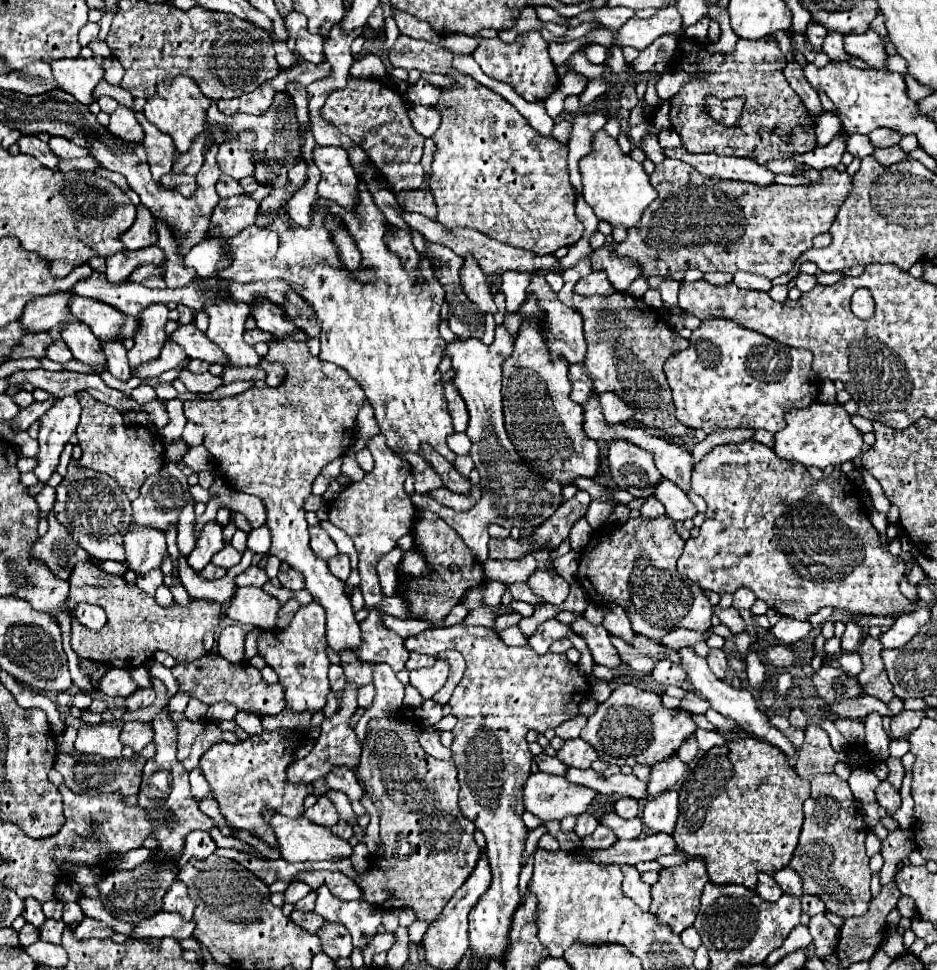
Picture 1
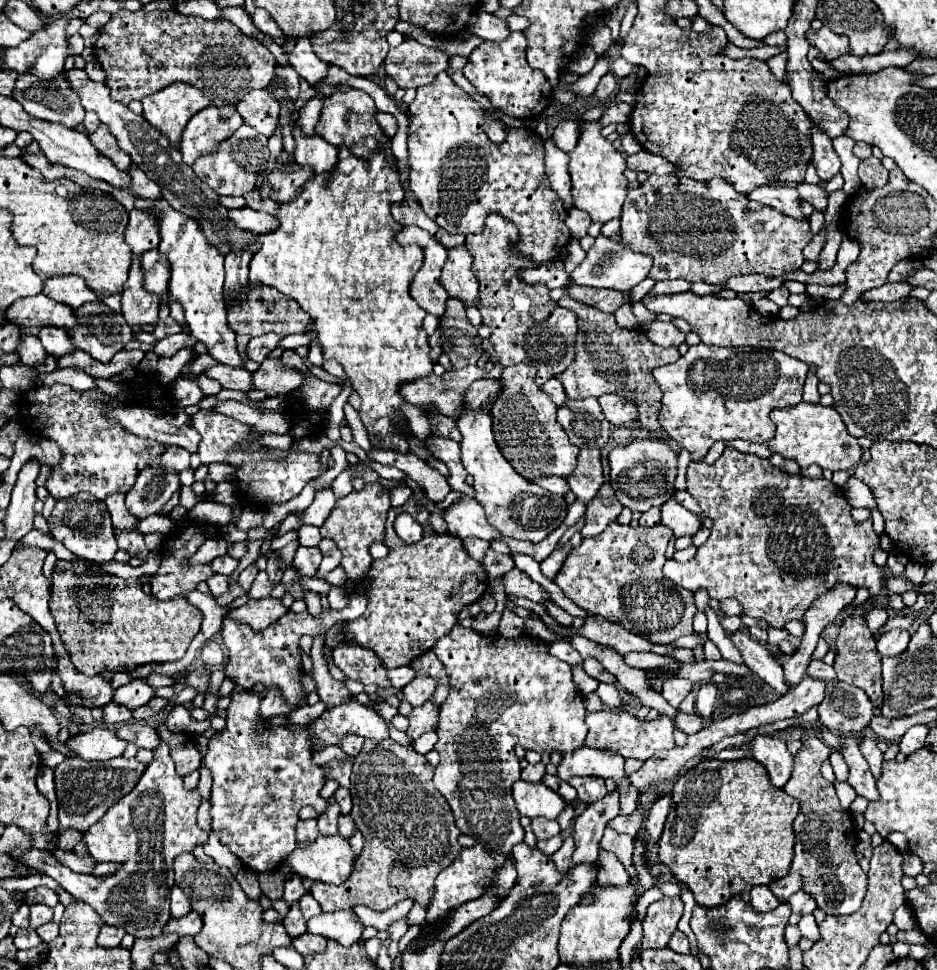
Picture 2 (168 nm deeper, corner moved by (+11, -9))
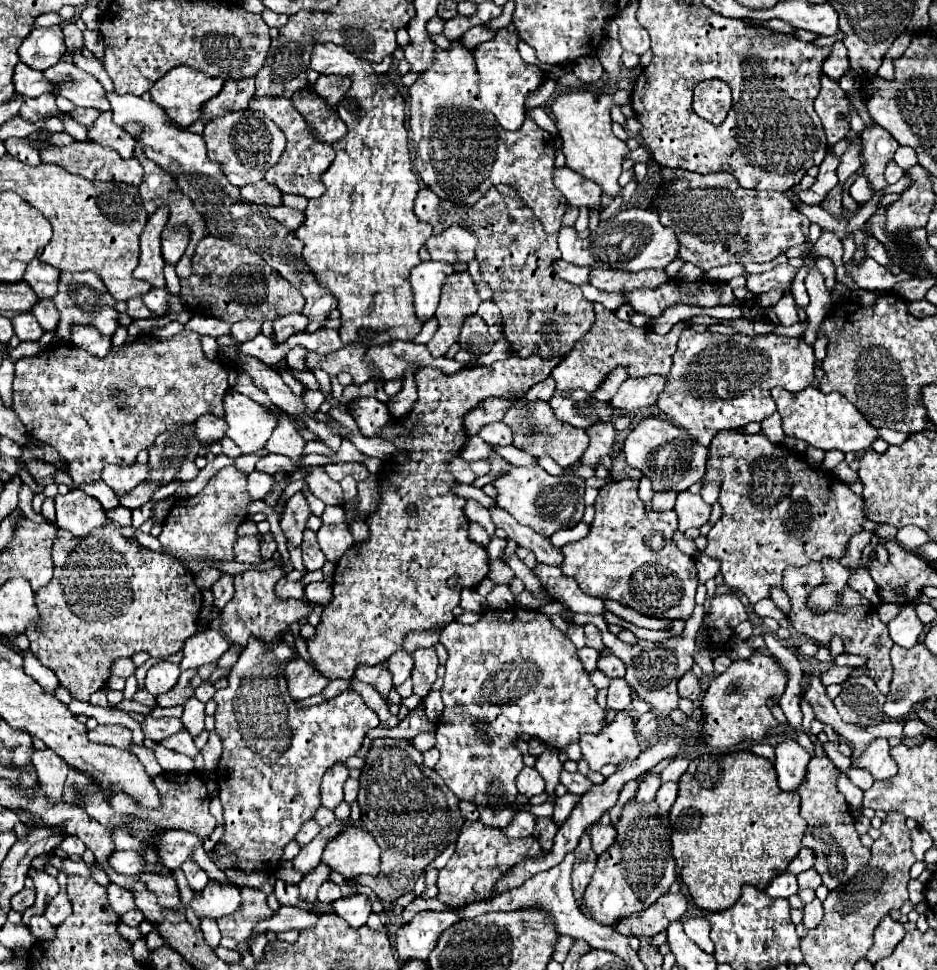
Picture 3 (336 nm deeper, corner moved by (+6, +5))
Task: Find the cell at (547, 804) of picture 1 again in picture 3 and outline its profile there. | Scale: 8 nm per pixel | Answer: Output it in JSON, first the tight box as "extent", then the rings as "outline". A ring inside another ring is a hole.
{"extent":[517,767,545,797],"outline":[[[523,767],[523,771],[517,777],[517,789],[519,789],[519,793],[533,797],[533,795],[539,795],[545,791],[545,781],[533,767]]]}

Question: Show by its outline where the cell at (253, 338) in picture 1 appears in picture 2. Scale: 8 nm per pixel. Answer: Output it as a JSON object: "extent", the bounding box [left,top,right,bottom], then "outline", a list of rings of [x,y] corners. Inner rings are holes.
{"extent":[246,333,282,363],"outline":[[[266,333],[262,337],[252,337],[248,347],[246,347],[246,355],[250,361],[256,361],[256,363],[262,363],[266,359],[266,355],[278,345],[282,337],[280,335],[274,335],[274,333]]]}

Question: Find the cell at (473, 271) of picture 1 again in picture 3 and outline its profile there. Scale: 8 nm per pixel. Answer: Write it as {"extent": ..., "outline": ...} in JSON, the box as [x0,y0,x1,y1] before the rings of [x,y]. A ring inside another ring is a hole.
{"extent":[425,225,477,263],"outline":[[[451,225],[441,235],[429,237],[425,247],[431,253],[431,259],[435,259],[435,261],[445,261],[445,263],[465,261],[465,263],[469,263],[475,257],[477,237],[471,231],[467,231],[465,227]]]}

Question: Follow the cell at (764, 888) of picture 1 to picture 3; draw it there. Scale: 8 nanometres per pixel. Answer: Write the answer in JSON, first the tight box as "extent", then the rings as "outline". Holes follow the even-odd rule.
{"extent":[765,873,797,899],"outline":[[[783,873],[779,877],[775,877],[769,887],[765,889],[765,893],[769,897],[781,897],[781,899],[789,899],[791,895],[797,893],[797,877],[793,873]]]}

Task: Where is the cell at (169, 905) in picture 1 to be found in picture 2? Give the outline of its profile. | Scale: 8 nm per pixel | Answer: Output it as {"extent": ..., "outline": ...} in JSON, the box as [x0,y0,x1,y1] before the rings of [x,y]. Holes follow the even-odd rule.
{"extent":[170,887,190,917],"outline":[[[172,887],[172,897],[170,899],[172,899],[170,901],[170,915],[172,917],[184,917],[190,911],[190,901],[178,887]]]}

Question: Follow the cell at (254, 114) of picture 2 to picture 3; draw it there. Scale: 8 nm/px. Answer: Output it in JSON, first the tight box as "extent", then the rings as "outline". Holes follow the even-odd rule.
{"extent":[249,97,335,199],"outline":[[[253,97],[249,103],[249,109],[253,111],[263,111],[287,137],[287,147],[285,153],[281,155],[279,163],[267,171],[265,181],[275,183],[281,193],[291,193],[291,195],[303,195],[307,199],[321,197],[325,193],[325,185],[321,183],[321,175],[329,169],[331,161],[335,159],[335,151],[329,143],[319,141],[313,133],[311,127],[305,123],[305,119],[299,115],[299,111],[291,105],[289,99],[275,99],[275,97]]]}

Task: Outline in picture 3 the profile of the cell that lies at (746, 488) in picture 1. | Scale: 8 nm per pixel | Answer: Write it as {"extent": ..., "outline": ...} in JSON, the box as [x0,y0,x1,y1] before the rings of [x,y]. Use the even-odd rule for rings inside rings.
{"extent":[703,431,863,605],"outline":[[[719,431],[709,445],[707,473],[703,481],[719,481],[723,517],[709,531],[709,543],[705,555],[721,561],[721,573],[727,585],[741,589],[749,603],[755,605],[759,599],[769,597],[771,585],[781,587],[783,569],[789,565],[807,565],[821,561],[821,557],[841,559],[847,549],[851,535],[863,531],[863,499],[855,495],[845,483],[833,475],[819,475],[807,465],[805,457],[779,445],[771,443],[763,433],[741,435],[735,431]]]}

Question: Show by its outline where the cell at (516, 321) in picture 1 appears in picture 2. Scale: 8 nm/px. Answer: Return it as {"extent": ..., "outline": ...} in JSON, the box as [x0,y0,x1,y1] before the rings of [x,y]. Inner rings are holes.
{"extent":[392,201,576,385],"outline":[[[402,201],[392,203],[392,217],[400,225],[418,225],[426,229],[434,239],[438,239],[440,245],[446,249],[450,247],[466,247],[472,257],[472,271],[480,283],[480,297],[476,301],[476,307],[482,313],[482,321],[486,327],[492,329],[492,335],[488,341],[492,343],[498,361],[502,367],[526,363],[536,367],[536,383],[542,385],[550,377],[562,373],[574,359],[574,341],[576,341],[576,315],[568,309],[558,307],[554,301],[540,303],[540,299],[548,299],[548,287],[544,285],[528,285],[518,279],[516,269],[528,265],[530,261],[518,253],[510,253],[512,243],[518,239],[518,231],[514,223],[500,215],[490,215],[486,219],[486,227],[478,235],[452,235],[448,231],[442,231],[432,219],[426,217],[418,201]]]}

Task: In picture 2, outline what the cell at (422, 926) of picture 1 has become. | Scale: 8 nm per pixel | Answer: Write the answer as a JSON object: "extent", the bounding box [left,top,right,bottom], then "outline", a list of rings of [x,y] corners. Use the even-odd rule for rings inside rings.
{"extent":[408,905,426,927],"outline":[[[414,905],[412,907],[412,911],[410,911],[410,915],[408,915],[408,925],[412,927],[412,925],[424,925],[426,922],[426,907],[422,905]]]}

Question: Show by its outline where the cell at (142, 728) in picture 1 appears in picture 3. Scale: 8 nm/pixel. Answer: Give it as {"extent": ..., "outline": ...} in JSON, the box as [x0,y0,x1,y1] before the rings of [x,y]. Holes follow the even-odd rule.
{"extent":[141,715,183,741],"outline":[[[151,715],[145,717],[145,723],[141,725],[145,737],[153,739],[153,741],[163,741],[165,737],[169,737],[171,733],[179,733],[183,731],[183,723],[181,719],[173,719],[173,717],[163,717],[163,719],[153,719]]]}

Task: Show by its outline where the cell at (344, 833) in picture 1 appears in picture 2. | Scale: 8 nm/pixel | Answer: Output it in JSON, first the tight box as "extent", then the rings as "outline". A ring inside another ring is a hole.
{"extent":[318,797,340,835],"outline":[[[330,797],[330,807],[318,817],[318,829],[320,835],[336,835],[338,833],[338,817],[340,817],[340,809],[334,803],[334,799]]]}

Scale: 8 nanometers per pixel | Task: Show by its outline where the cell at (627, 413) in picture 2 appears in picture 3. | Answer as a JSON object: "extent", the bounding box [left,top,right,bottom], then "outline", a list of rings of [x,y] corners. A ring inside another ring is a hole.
{"extent":[611,375,665,413],"outline":[[[647,375],[647,377],[637,377],[637,379],[627,379],[617,395],[611,399],[611,405],[615,409],[621,409],[625,413],[641,409],[641,407],[651,407],[657,403],[659,393],[665,387],[665,377],[661,375]]]}

